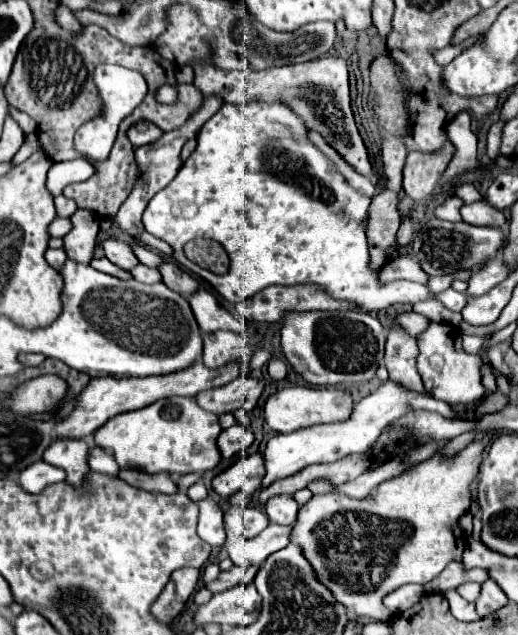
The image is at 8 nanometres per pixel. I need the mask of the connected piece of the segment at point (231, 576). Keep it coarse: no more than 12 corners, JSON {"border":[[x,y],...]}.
{"border":[[234,565],[208,585],[212,593],[252,583],[258,565]]}

